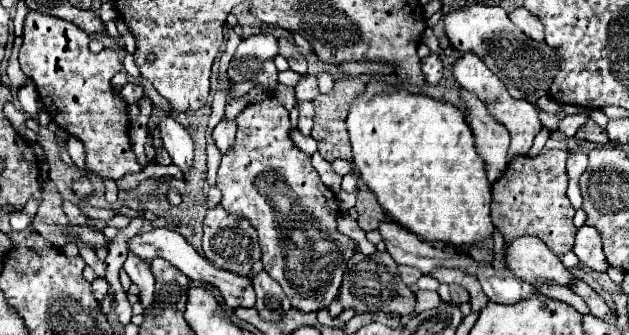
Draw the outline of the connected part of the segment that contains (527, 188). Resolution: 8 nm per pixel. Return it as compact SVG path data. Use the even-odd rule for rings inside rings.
M544 151L538 157L514 157L504 175L492 185L492 223L510 243L522 235L542 239L552 253L572 251L576 227L572 225L574 209L566 197L566 161L570 151Z

